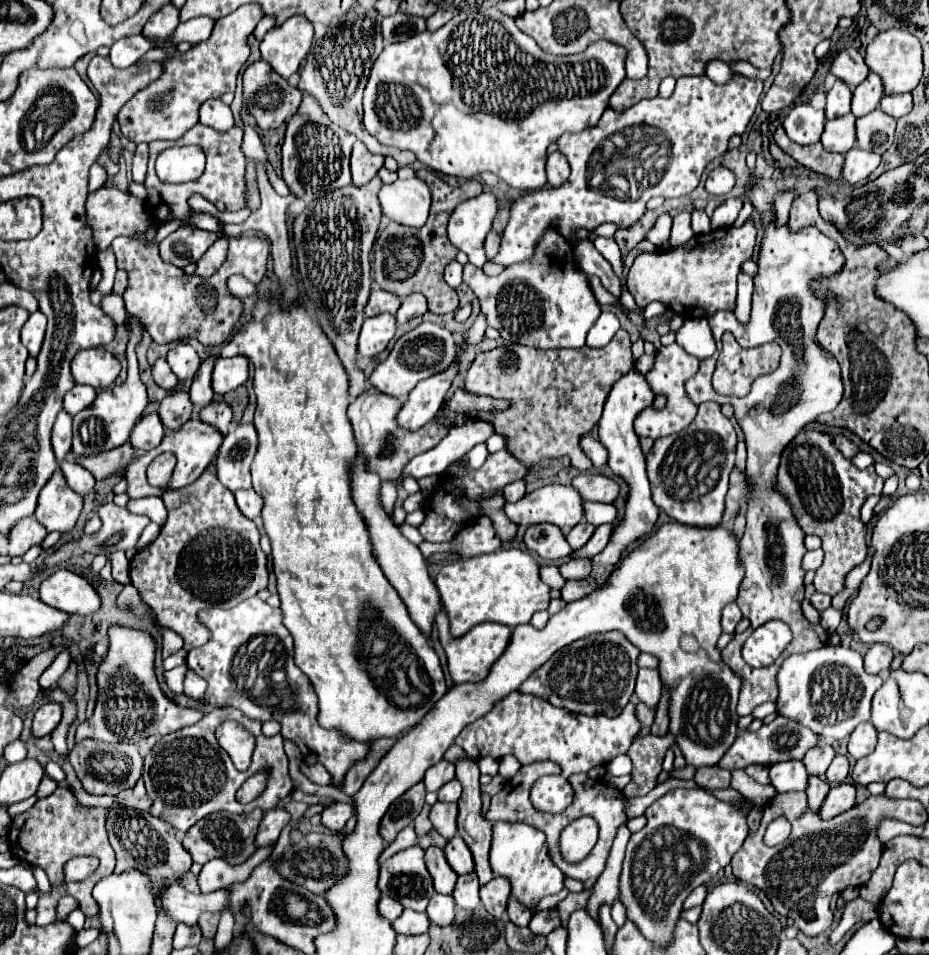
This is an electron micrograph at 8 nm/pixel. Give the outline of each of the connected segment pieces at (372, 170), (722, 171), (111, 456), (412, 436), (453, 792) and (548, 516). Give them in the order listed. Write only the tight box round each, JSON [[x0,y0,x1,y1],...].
[[351,141,385,185],[705,167,735,195],[75,443,139,481],[351,387,449,481],[437,779,461,801],[505,485,583,533]]

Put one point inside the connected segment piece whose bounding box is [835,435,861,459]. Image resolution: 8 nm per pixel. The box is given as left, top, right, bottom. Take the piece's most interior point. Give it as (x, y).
(846, 446)

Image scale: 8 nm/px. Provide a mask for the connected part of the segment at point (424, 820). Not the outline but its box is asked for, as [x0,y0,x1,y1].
[415,803,433,839]

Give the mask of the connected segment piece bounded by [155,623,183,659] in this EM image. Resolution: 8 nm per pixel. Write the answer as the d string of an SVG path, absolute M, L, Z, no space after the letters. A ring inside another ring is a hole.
M155 623L155 627L159 629L159 633L161 633L161 637L163 637L163 659L165 657L169 657L169 655L173 655L173 653L177 653L181 647L183 647L183 641L181 641L181 637L177 635L177 633L173 633L171 629L165 629L165 627L161 627L159 623Z

